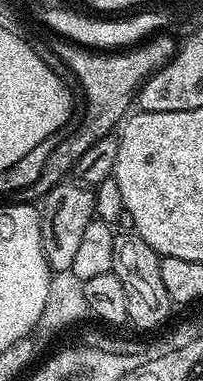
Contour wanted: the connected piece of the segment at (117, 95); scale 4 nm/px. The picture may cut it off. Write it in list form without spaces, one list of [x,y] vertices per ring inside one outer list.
[[[159,32],[118,52],[100,52],[98,49],[76,45],[72,41],[55,40],[57,42],[51,46],[52,52],[71,69],[72,76],[79,81],[79,86],[83,89],[83,98],[87,103],[83,106],[83,119],[80,120],[79,127],[75,131],[72,129],[67,139],[57,144],[57,148],[53,148],[40,178],[29,184],[29,188],[19,190],[18,201],[28,204],[42,203],[43,197],[74,171],[77,160],[85,156],[85,151],[93,148],[97,140],[112,133],[128,117],[132,109],[130,106],[133,106],[139,91],[143,89],[144,82],[162,66],[169,65],[174,58],[177,42],[170,36],[170,33]]]

